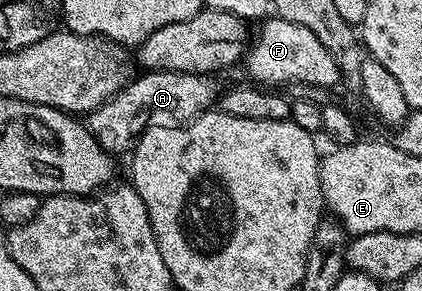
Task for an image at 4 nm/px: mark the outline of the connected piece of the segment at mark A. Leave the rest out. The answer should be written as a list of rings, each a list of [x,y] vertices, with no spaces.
[[[152,70],[131,77],[124,89],[116,92],[107,102],[100,103],[88,115],[88,129],[111,156],[133,151],[139,138],[150,126],[172,128],[184,126],[193,118],[206,113],[215,105],[220,86],[208,74],[185,74]]]

